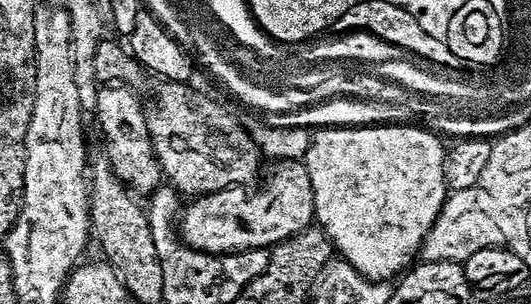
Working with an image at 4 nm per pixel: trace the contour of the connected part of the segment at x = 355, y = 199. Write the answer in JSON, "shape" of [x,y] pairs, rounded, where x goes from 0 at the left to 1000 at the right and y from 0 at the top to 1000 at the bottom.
{"shape":[[[719,401],[714,421],[674,421],[669,434],[644,431],[593,434],[576,477],[573,536],[580,559],[580,586],[589,595],[591,724],[597,727],[597,747],[614,766],[616,783],[629,806],[635,839],[638,845],[644,839],[669,882],[669,898],[674,908],[689,908],[697,921],[734,928],[751,898],[763,898],[774,878],[776,859],[789,839],[795,789],[806,770],[808,750],[821,730],[831,678],[840,658],[842,641],[836,635],[836,487],[832,493],[832,474],[825,464],[831,457],[821,454],[819,441],[780,441],[776,428],[738,414],[733,401]]]}

